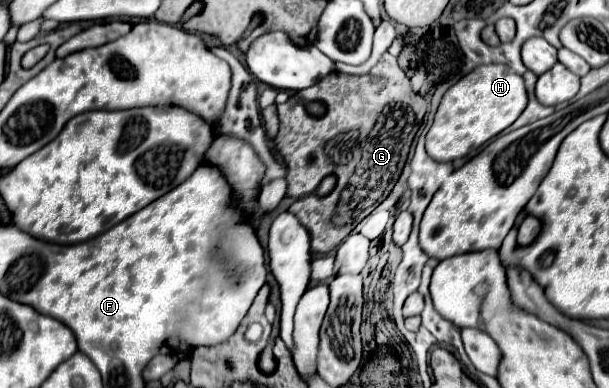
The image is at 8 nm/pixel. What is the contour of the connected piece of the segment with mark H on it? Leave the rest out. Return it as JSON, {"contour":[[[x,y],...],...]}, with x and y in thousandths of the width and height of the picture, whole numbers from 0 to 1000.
{"contour":[[[796,162],[754,204],[727,245],[701,343],[698,384],[714,415],[744,415],[764,405],[773,384],[790,379],[826,332],[833,332],[862,281],[865,235],[859,193],[829,162]]]}

